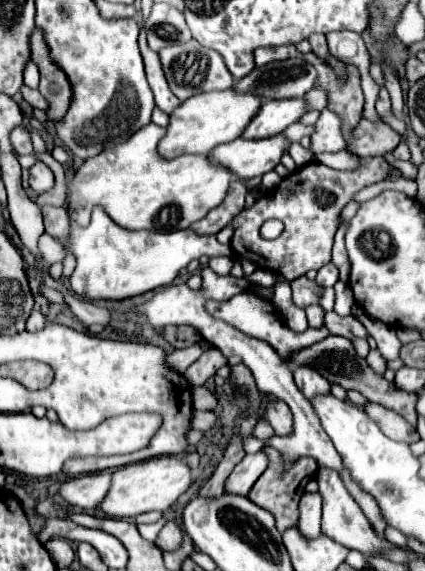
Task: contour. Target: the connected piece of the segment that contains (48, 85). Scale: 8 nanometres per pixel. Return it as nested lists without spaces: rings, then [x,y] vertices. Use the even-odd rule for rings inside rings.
[[[32,47],[32,61],[40,69],[40,93],[50,103],[50,109],[46,113],[50,121],[58,121],[64,117],[72,101],[70,81],[64,71],[60,71],[60,67],[50,61],[50,51],[46,47]]]

